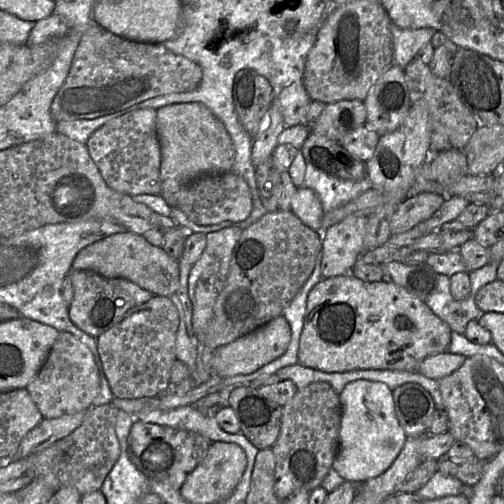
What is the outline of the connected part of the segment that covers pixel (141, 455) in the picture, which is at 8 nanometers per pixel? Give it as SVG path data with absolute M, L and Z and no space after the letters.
M139 420L133 424L128 435L133 464L149 479L164 482L179 490L187 476L204 459L211 444L200 434Z

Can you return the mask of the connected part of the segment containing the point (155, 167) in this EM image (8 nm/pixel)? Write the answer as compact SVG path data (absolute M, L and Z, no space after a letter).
M140 109L110 120L91 134L85 144L105 183L114 191L135 197L161 195L161 146L154 109Z

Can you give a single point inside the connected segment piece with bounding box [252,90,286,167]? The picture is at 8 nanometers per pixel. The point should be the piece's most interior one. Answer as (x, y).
(266, 140)

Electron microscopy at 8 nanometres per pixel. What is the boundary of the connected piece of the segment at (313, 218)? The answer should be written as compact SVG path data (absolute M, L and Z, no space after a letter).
M301 186L291 200L291 209L301 222L314 231L322 231L324 209L318 195L311 189Z

